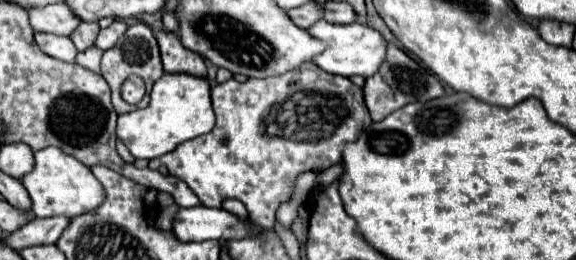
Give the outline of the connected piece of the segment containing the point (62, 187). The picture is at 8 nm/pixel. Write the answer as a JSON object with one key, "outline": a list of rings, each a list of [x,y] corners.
{"outline":[[[44,148],[34,154],[36,166],[30,174],[22,176],[22,184],[26,186],[30,198],[32,198],[32,212],[38,218],[50,218],[50,216],[80,216],[84,212],[90,212],[98,208],[106,192],[100,186],[100,182],[94,178],[92,170],[78,162],[74,156],[64,154],[58,148]]]}

